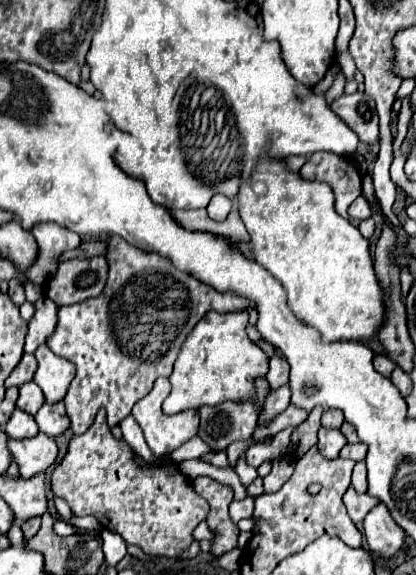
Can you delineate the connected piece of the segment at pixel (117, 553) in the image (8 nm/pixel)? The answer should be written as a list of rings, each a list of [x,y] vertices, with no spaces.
[[[104,528],[102,540],[104,540],[104,556],[106,558],[124,558],[126,556],[128,544],[126,544],[126,540],[122,540],[122,536]]]

